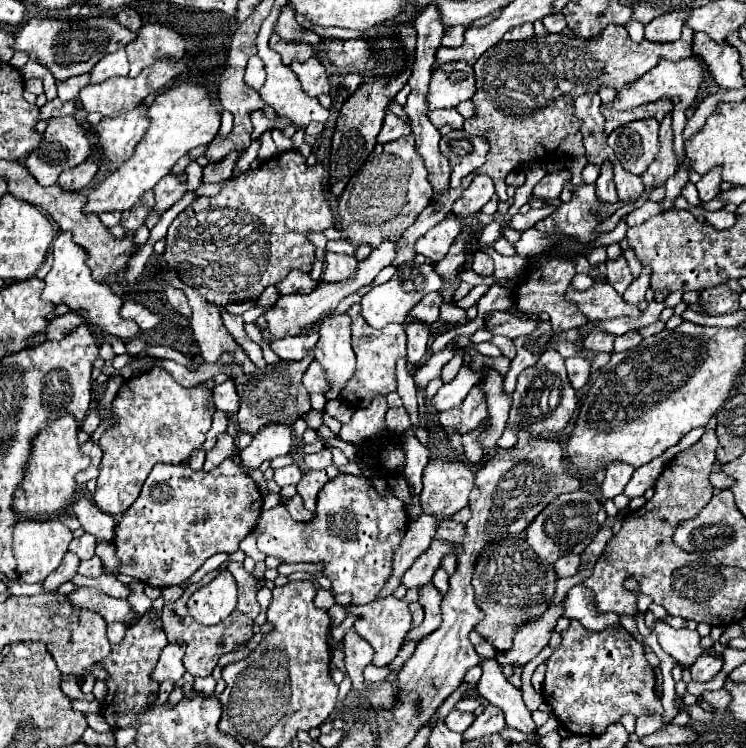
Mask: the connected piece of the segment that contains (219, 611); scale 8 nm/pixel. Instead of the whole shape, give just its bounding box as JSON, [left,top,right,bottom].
[188,570,236,624]

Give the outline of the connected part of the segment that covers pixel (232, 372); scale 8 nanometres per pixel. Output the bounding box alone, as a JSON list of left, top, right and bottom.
[210,352,314,434]

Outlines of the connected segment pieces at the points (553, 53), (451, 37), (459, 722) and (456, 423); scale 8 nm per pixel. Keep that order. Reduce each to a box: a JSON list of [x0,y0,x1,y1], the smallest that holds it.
[[394,24,692,266],[442,26,466,48],[446,710,474,732],[438,388,486,436]]

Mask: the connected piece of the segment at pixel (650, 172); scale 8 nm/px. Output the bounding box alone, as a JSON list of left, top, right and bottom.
[642,114,678,186]

